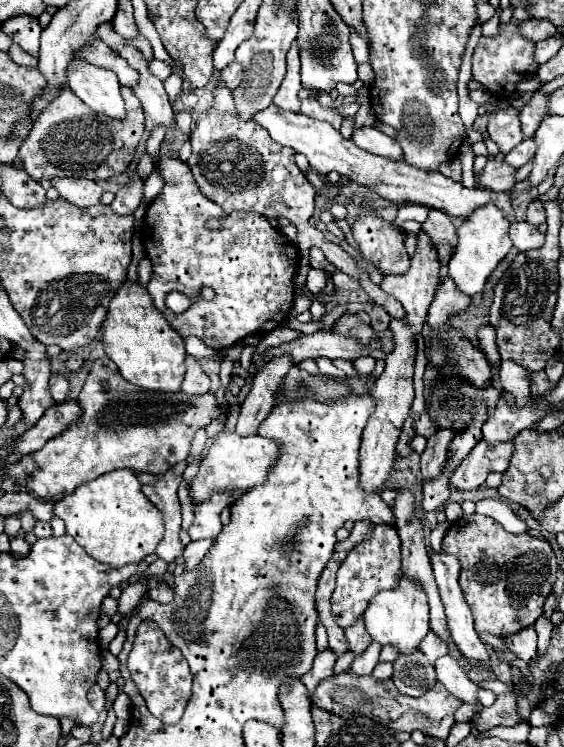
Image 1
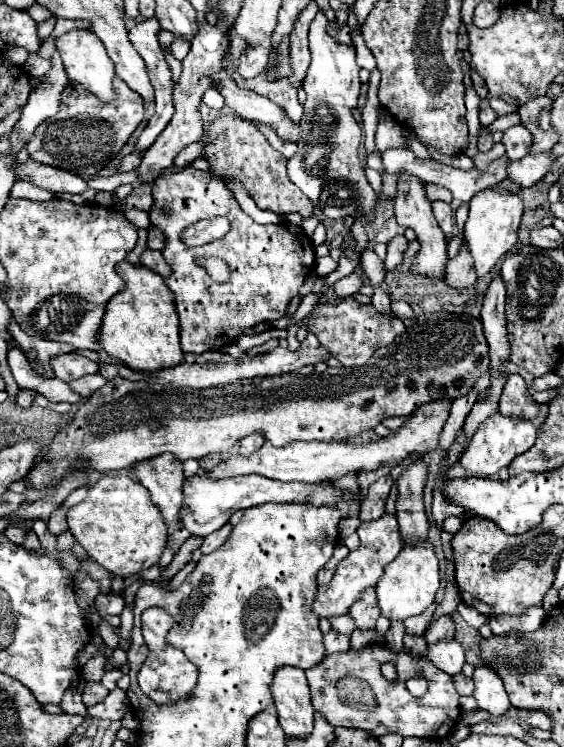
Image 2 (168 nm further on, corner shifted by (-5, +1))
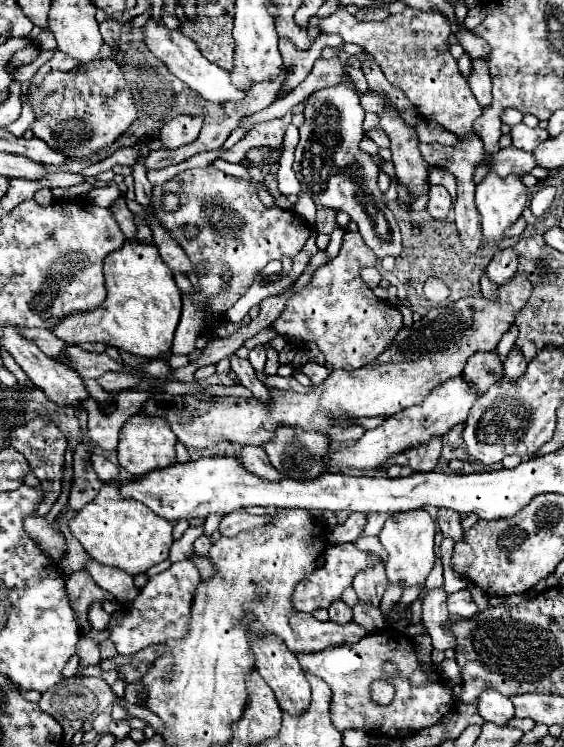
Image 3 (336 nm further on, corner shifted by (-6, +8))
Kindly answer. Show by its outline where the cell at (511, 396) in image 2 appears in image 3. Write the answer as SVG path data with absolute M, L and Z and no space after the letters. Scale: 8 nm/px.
M512 348L504 360L504 370L506 370L506 376L510 376L512 380L516 380L518 376L522 376L522 372L526 372L526 360L522 356L522 350L520 348Z

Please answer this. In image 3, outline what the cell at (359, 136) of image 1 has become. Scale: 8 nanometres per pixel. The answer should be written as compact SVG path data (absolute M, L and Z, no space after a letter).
M514 146L498 150L492 154L492 166L490 172L496 172L498 176L508 176L508 174L528 174L538 166L536 158L532 152L518 150Z

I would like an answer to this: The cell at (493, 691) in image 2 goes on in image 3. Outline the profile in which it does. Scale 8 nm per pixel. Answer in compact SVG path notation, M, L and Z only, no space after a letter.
M492 690L480 694L478 710L486 722L492 722L500 728L504 728L508 724L508 720L514 718L514 706L510 704L510 698L502 696L498 692L492 692Z

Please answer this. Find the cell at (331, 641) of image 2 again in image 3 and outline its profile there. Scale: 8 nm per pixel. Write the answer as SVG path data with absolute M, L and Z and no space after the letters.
M334 600L328 608L330 612L330 620L332 622L338 622L338 624L348 624L352 620L352 608L346 606L346 602L342 600Z

